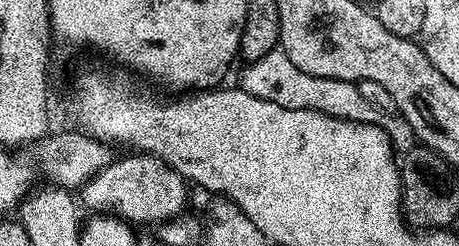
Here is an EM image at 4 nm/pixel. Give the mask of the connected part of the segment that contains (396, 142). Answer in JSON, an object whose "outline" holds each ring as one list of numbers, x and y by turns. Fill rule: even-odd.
{"outline":[[282,47,269,51,262,59,246,62,239,73,238,88,257,99,277,103,277,107,290,109,312,109,318,113,328,113,330,117,344,117,346,121,360,121,381,127,389,135,391,147,396,154,408,153,413,148,413,134,409,123,394,112,379,112,372,108,368,100,361,95,356,82,341,79,325,79,301,71,293,64,293,59,285,55]]}

